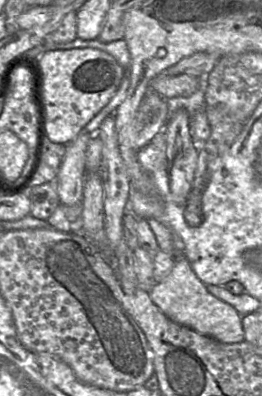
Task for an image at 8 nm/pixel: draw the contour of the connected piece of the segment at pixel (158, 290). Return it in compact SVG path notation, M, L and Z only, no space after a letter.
M184 254L175 255L171 273L151 290L153 303L173 322L226 344L244 341L243 317L229 304L213 296L196 276Z

